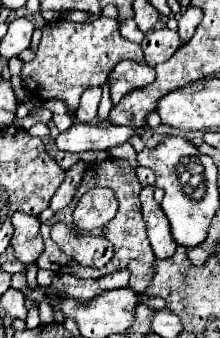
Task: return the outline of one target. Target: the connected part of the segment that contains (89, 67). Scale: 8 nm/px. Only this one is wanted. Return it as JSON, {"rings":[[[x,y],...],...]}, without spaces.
{"rings":[[[106,16],[94,18],[86,24],[56,20],[44,24],[36,58],[22,66],[22,82],[40,100],[58,98],[68,106],[68,112],[74,114],[82,92],[90,86],[102,86],[110,70],[122,60],[144,62],[144,56],[140,44],[128,42],[120,36],[118,20]]]}

